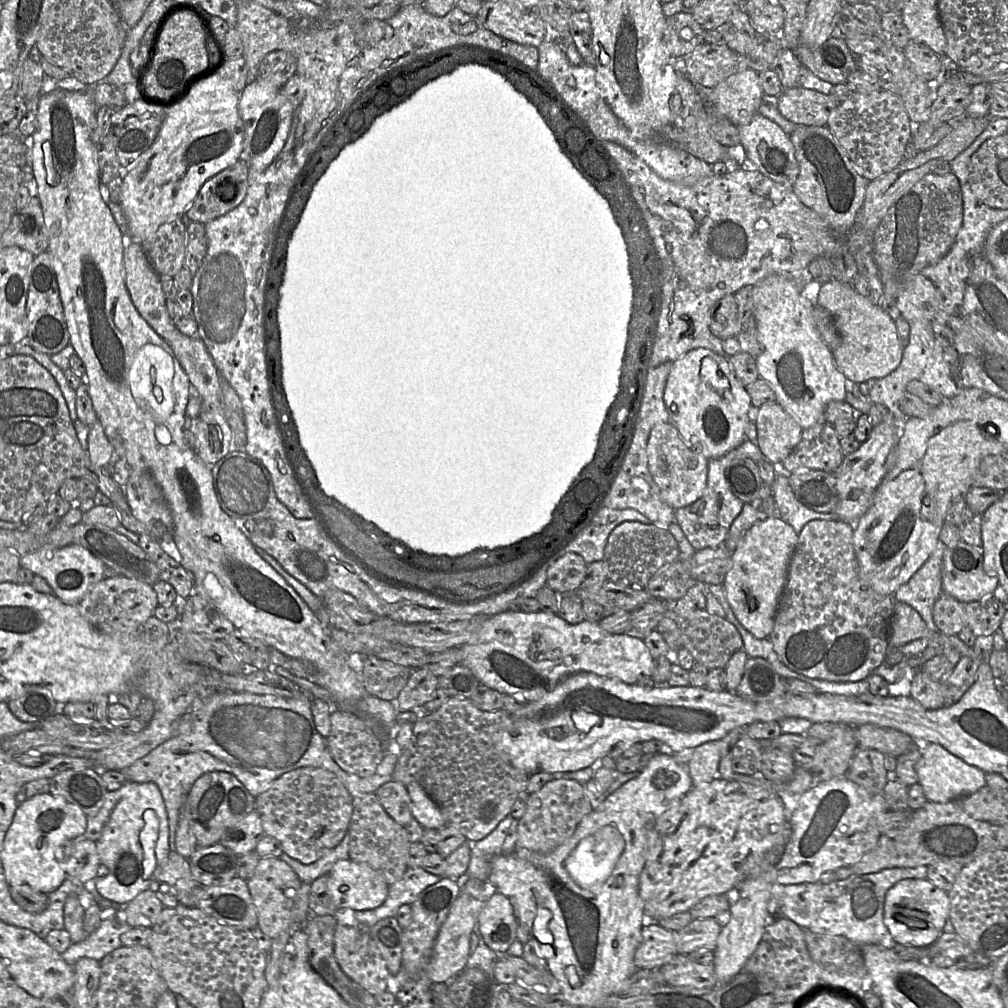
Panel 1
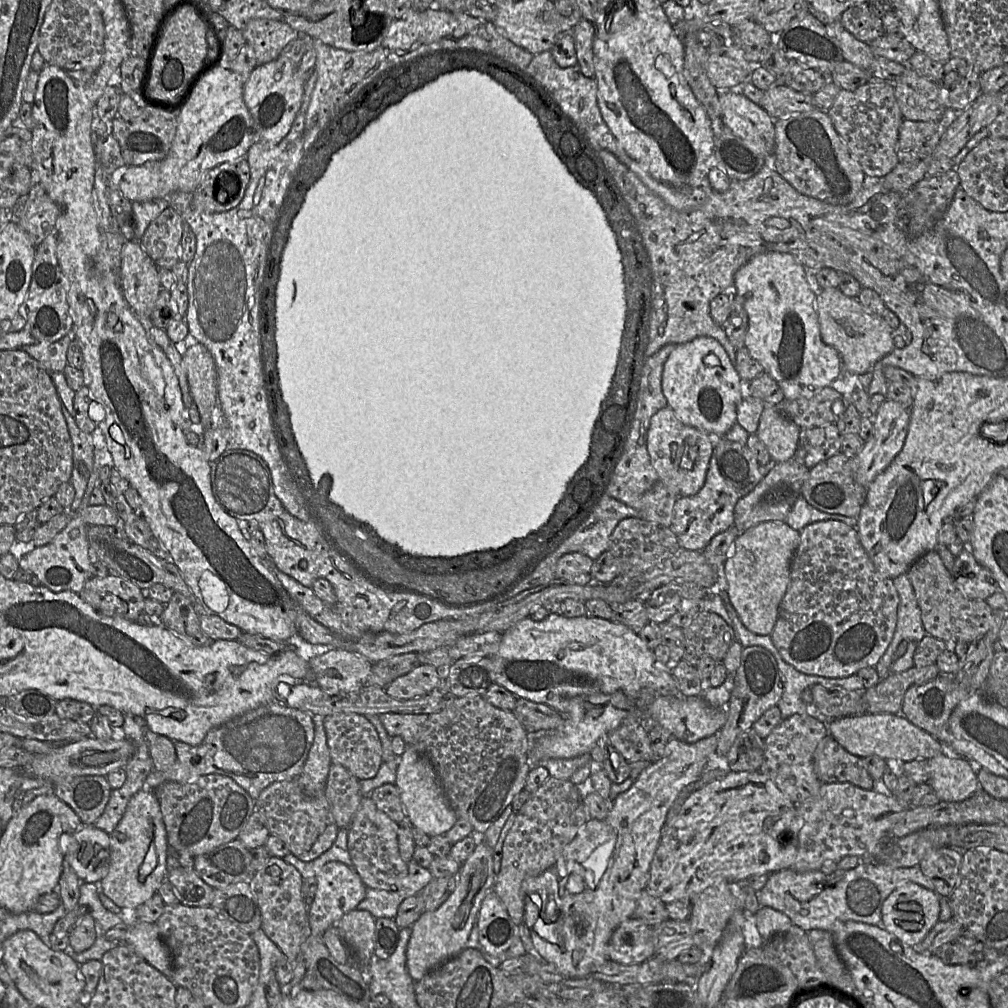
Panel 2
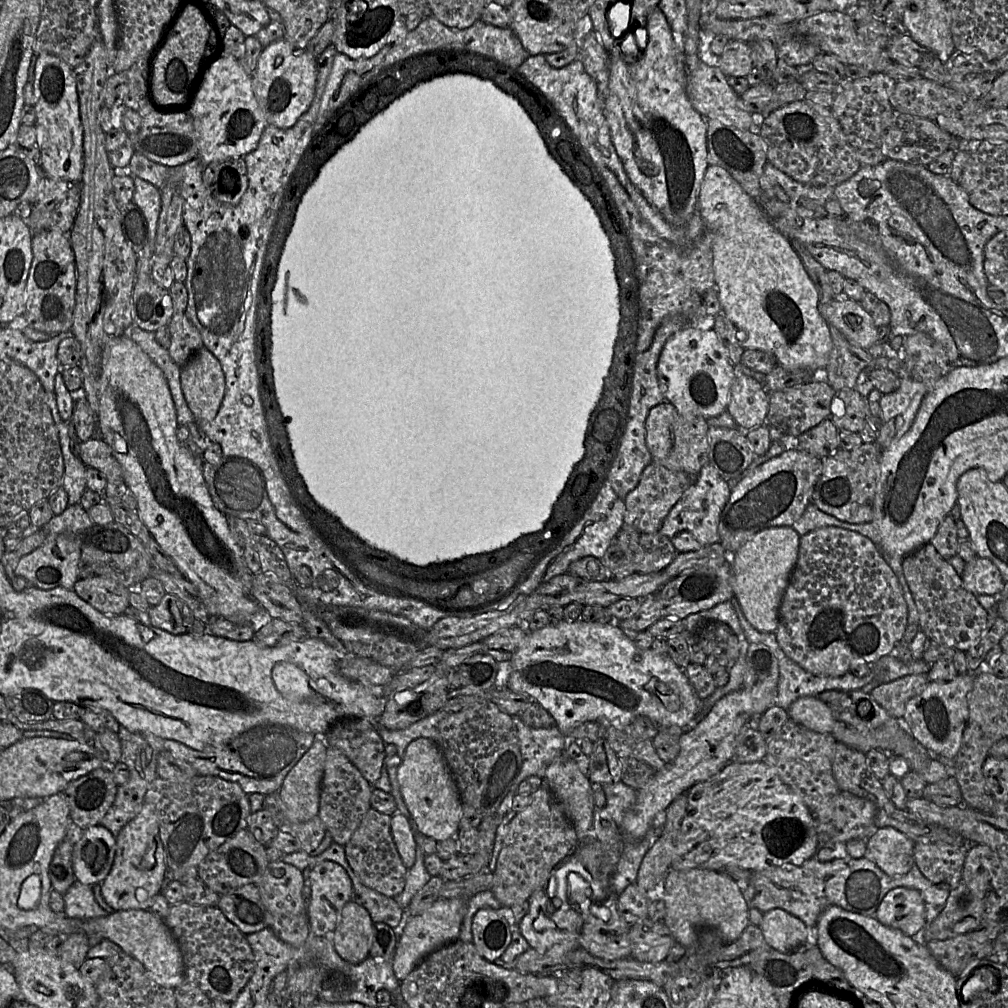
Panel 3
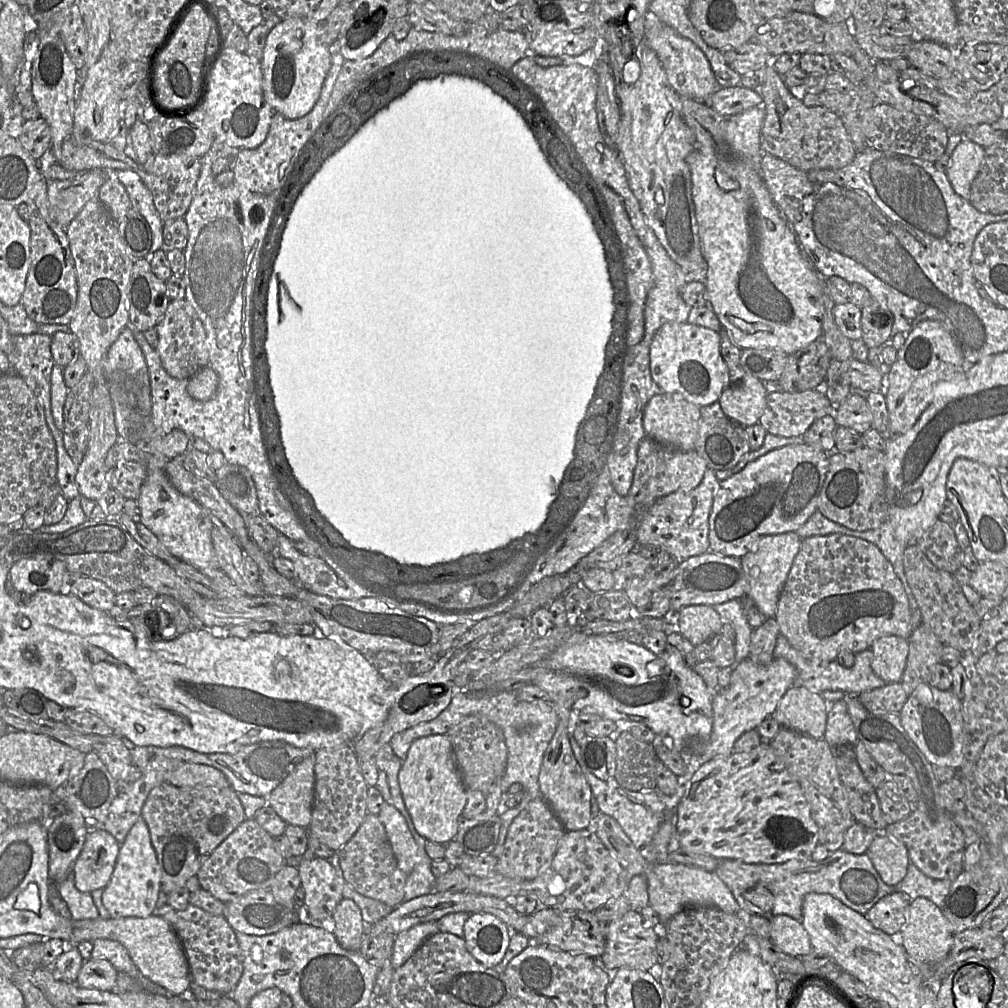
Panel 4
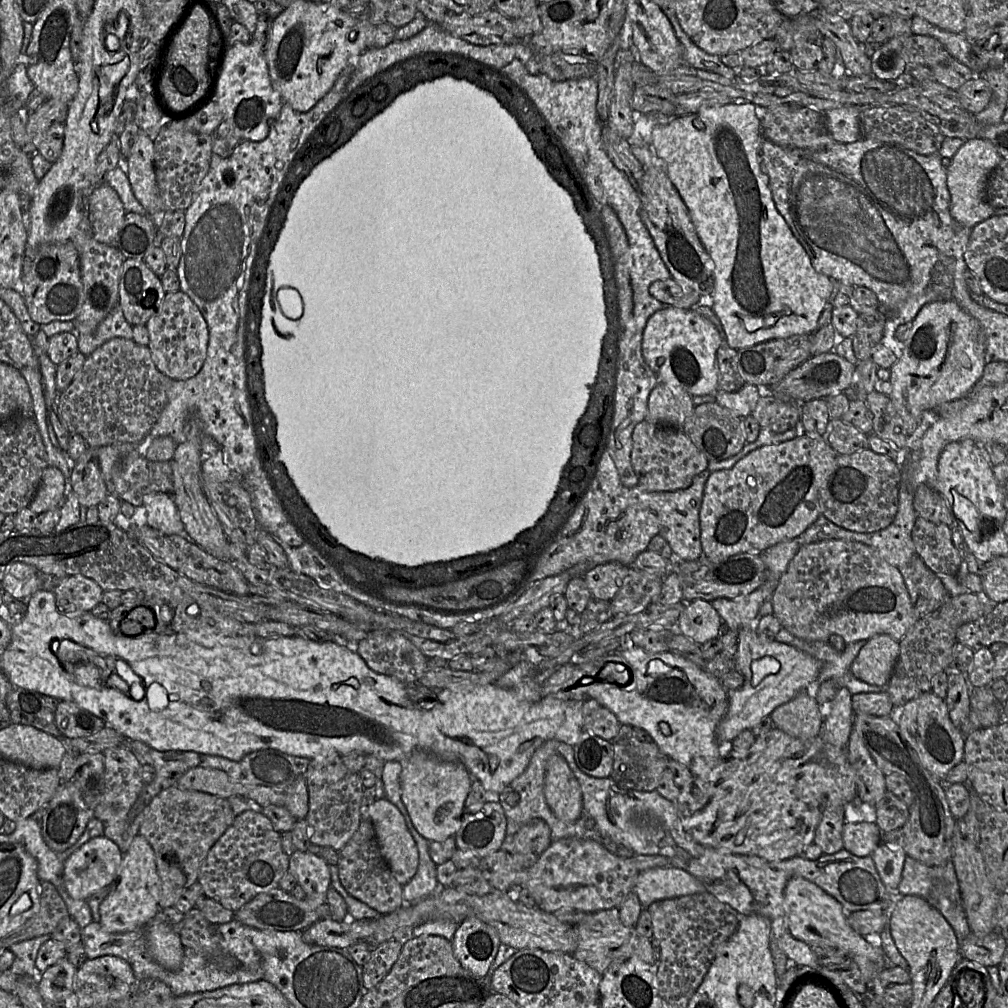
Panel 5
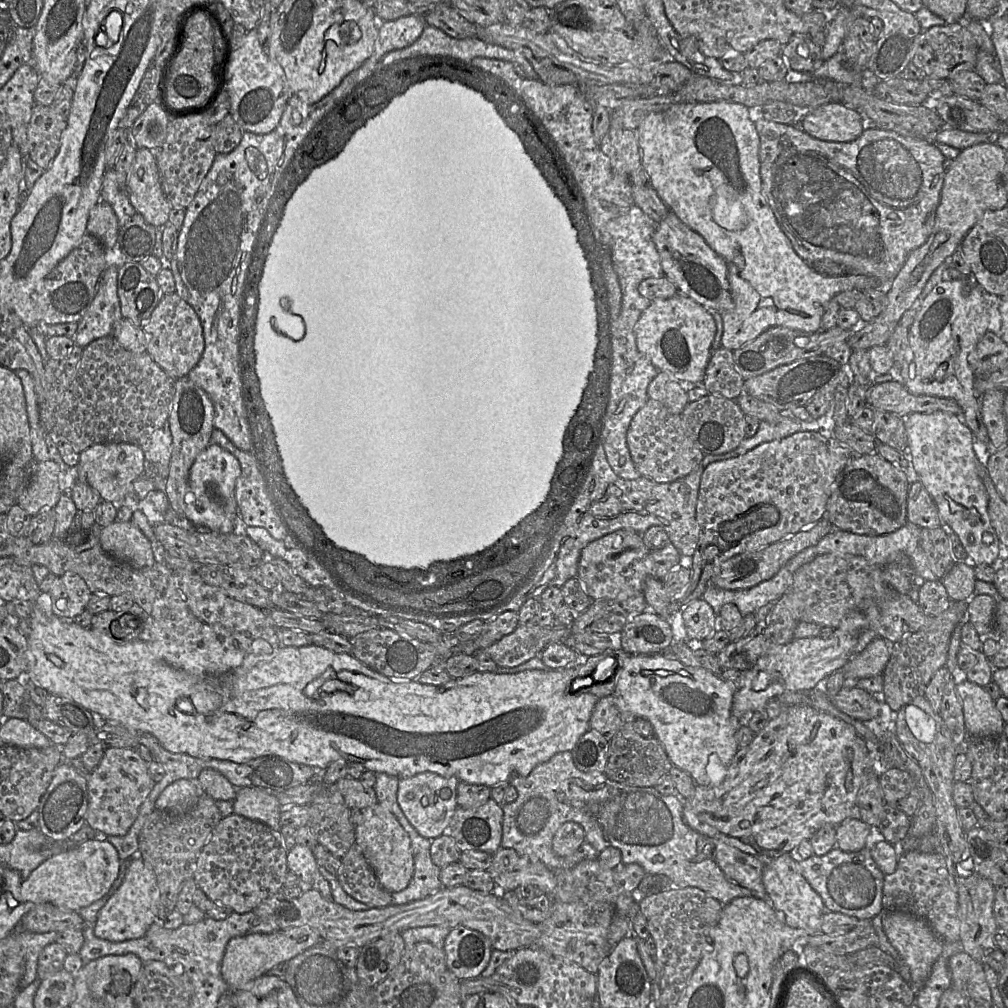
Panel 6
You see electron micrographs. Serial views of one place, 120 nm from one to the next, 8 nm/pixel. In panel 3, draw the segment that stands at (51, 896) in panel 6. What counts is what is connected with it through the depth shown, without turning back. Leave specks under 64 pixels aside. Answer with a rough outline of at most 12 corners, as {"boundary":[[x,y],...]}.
{"boundary":[[101,825],[73,844],[77,880],[102,883],[116,838]]}

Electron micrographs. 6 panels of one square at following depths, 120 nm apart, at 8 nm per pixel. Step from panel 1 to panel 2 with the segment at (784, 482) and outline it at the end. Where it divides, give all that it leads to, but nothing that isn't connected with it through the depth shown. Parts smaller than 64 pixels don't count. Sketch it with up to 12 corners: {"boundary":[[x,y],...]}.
{"boundary":[[802,496],[796,499],[785,522],[800,532],[823,520],[852,527],[856,517],[822,512]]}

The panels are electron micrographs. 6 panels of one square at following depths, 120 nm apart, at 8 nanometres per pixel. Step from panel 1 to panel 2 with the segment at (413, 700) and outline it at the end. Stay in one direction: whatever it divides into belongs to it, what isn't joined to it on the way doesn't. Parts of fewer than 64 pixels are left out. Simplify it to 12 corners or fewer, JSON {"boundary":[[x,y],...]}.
{"boundary":[[420,664],[384,690],[392,698],[426,696],[443,671]]}

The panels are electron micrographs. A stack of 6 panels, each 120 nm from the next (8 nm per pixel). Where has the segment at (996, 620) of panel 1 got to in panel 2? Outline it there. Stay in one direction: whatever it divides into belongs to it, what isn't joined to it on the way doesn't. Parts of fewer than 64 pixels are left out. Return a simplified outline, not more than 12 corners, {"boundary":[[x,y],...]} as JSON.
{"boundary":[[936,549],[906,574],[927,635],[968,644],[993,609],[963,596]]}

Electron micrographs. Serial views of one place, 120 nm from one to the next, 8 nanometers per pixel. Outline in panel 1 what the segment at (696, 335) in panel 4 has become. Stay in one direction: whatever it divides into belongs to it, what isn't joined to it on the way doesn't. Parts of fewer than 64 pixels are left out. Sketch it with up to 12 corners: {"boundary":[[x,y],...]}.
{"boundary":[[726,356],[675,360],[664,402],[709,460],[746,440],[752,402]]}

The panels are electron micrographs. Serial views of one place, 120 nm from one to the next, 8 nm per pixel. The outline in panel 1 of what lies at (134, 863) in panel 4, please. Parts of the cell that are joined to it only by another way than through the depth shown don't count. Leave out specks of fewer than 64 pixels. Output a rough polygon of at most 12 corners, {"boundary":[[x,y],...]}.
{"boundary":[[127,781],[96,841],[98,898],[124,907],[170,852],[158,786]]}

